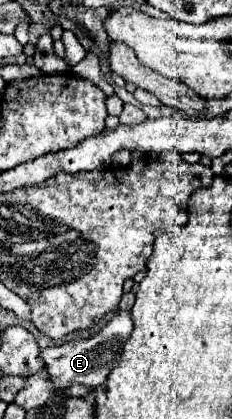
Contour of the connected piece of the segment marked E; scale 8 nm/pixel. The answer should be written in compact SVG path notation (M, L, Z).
M117 311L113 321L109 321L97 335L81 341L71 341L61 347L43 349L39 359L43 361L43 369L47 371L49 381L57 389L71 387L71 385L99 387L101 381L105 381L107 375L117 367L117 361L121 361L121 345L127 341L131 329L133 329L133 321L129 317L129 311Z

